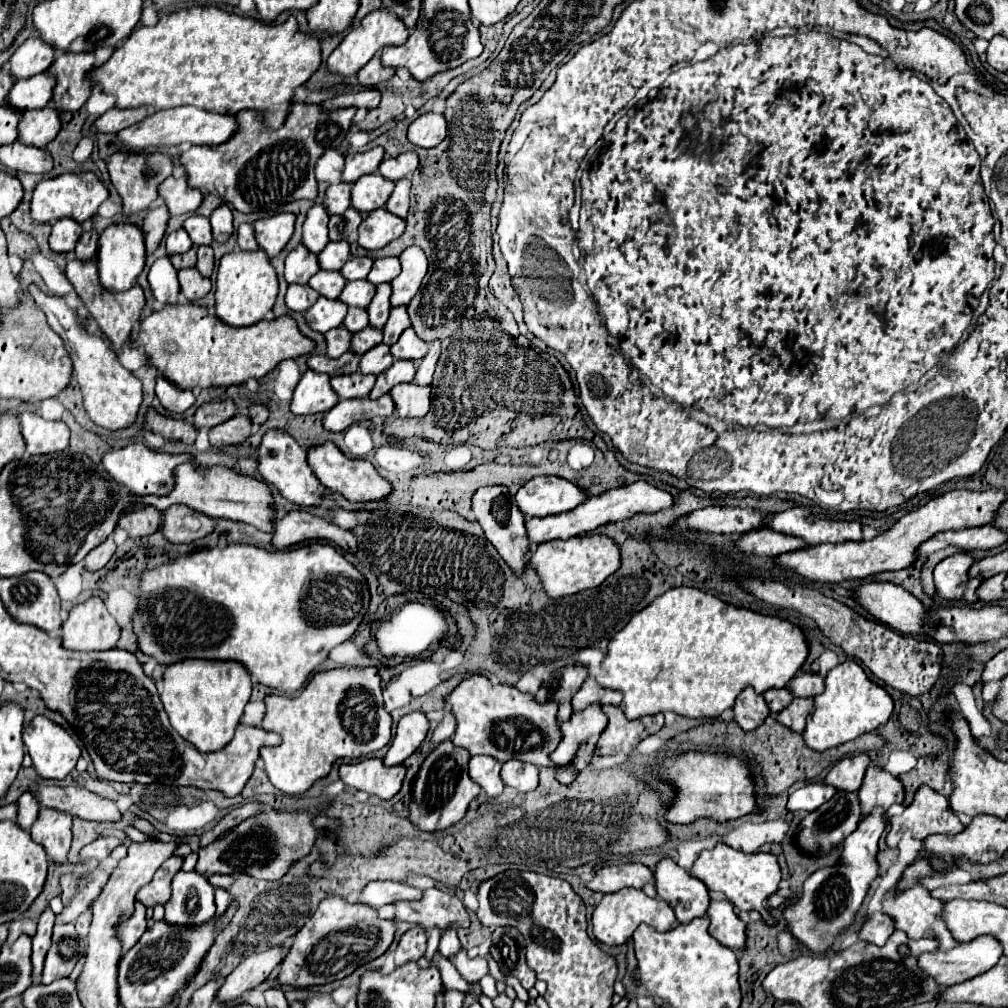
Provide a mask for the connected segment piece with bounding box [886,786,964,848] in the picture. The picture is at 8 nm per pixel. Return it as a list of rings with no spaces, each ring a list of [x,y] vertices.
[[[920,786],[914,800],[900,816],[890,818],[890,832],[886,834],[886,844],[896,848],[902,834],[910,830],[912,838],[924,840],[930,834],[956,834],[964,826],[952,812],[948,798],[932,790],[930,786]]]

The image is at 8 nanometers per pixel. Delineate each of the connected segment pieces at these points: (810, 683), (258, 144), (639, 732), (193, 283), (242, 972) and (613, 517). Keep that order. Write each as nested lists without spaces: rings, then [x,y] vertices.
[[[808,672],[808,674],[802,674],[798,678],[794,678],[788,688],[794,692],[794,696],[802,696],[802,698],[808,698],[808,696],[818,696],[824,692],[824,676],[818,674],[818,672]]]
[[[292,102],[284,124],[278,130],[264,130],[256,112],[240,110],[236,114],[236,132],[228,142],[216,146],[194,145],[182,152],[180,162],[186,168],[188,186],[218,194],[214,184],[220,180],[226,188],[226,202],[240,212],[256,212],[260,216],[272,216],[280,206],[294,200],[314,200],[318,194],[314,164],[328,148],[340,146],[354,114],[356,108],[324,112],[316,104]]]
[[[602,706],[602,710],[608,716],[608,726],[598,738],[596,744],[598,756],[612,756],[618,752],[630,754],[640,740],[644,740],[650,734],[656,734],[664,726],[662,714],[626,720],[620,706]]]
[[[184,268],[178,272],[178,282],[180,282],[180,290],[188,300],[196,300],[196,298],[204,298],[210,290],[210,278],[204,278],[202,274],[198,274],[196,268]]]
[[[282,946],[270,948],[266,952],[260,952],[256,956],[248,956],[238,968],[234,968],[234,972],[224,980],[224,984],[220,986],[216,998],[220,1002],[230,1002],[236,1000],[240,994],[244,994],[246,990],[256,988],[258,984],[262,984],[268,974],[282,962],[284,958],[284,950]]]
[[[634,482],[622,488],[614,488],[614,490],[606,490],[600,496],[590,496],[584,504],[576,506],[576,510],[568,510],[564,514],[554,514],[554,516],[546,516],[546,518],[526,518],[526,528],[530,534],[530,544],[542,544],[554,538],[572,538],[572,536],[582,536],[590,530],[596,530],[598,526],[616,522],[616,520],[624,520],[624,518],[632,518],[634,514],[654,514],[666,508],[674,506],[674,498],[672,494],[654,488],[648,482]]]

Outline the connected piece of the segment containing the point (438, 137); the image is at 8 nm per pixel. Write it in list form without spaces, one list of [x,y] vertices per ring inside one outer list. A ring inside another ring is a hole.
[[[438,112],[420,114],[408,128],[408,140],[420,148],[434,148],[438,146],[448,134],[446,118]]]

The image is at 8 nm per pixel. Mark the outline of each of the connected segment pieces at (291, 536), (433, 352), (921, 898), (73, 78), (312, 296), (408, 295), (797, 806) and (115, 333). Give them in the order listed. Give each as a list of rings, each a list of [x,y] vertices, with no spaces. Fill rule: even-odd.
[[[292,510],[284,518],[274,522],[272,530],[272,544],[278,550],[284,550],[292,544],[304,542],[304,540],[330,540],[344,550],[356,552],[356,538],[350,530],[344,530],[332,522],[326,522],[320,516],[314,516],[306,510]]]
[[[440,340],[430,342],[428,354],[426,354],[422,360],[418,360],[418,372],[416,372],[416,378],[414,378],[416,384],[424,386],[424,384],[430,384],[430,382],[432,382],[432,374],[434,374],[434,368],[436,368],[436,364],[438,364],[440,350],[442,350]]]
[[[916,884],[914,888],[904,890],[900,896],[896,896],[894,892],[896,892],[896,888],[892,888],[884,896],[882,912],[890,914],[894,918],[896,930],[904,930],[910,938],[936,938],[938,944],[940,944],[938,948],[942,952],[948,952],[948,950],[952,950],[958,944],[958,940],[952,936],[952,932],[948,930],[948,926],[946,926],[946,922],[942,918],[942,914],[944,914],[944,902],[942,900],[932,898],[930,892],[922,884]]]
[[[56,54],[48,72],[56,78],[52,102],[60,104],[62,112],[76,112],[90,96],[92,82],[88,70],[94,66],[94,56],[88,54]]]
[[[290,284],[288,292],[286,292],[286,306],[296,312],[306,312],[318,300],[318,296],[320,294],[316,290],[312,290],[310,286]]]
[[[410,246],[400,254],[402,262],[402,272],[392,280],[392,306],[402,306],[408,304],[416,292],[420,290],[422,278],[426,276],[428,270],[428,260],[426,254],[420,246]]]
[[[816,782],[806,784],[800,790],[796,790],[796,792],[790,794],[790,798],[788,798],[788,810],[790,812],[798,812],[798,810],[812,812],[818,806],[822,806],[824,802],[828,802],[834,794],[836,794],[834,786],[816,784]]]
[[[72,260],[72,262],[68,262],[64,274],[70,280],[70,284],[74,286],[76,294],[80,296],[80,300],[84,302],[86,310],[90,312],[90,316],[96,320],[96,324],[100,326],[104,336],[110,340],[112,348],[120,354],[122,348],[130,344],[128,340],[130,340],[132,328],[140,322],[142,310],[146,306],[146,298],[144,298],[142,288],[138,284],[134,284],[130,290],[124,290],[124,292],[104,292],[104,290],[100,290],[98,272],[96,272],[96,264],[94,262],[76,262],[76,260]]]

